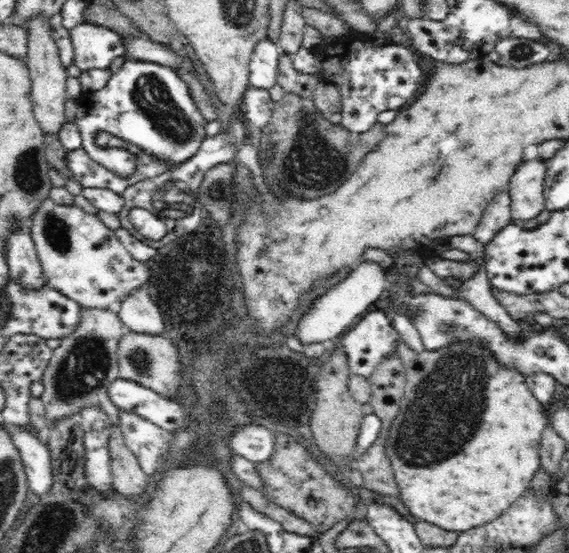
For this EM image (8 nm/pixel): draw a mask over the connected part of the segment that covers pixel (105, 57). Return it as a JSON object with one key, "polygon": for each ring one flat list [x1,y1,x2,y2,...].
{"polygon":[[84,22,69,32,74,46,73,64,82,71,108,69,113,59,126,53,122,36,101,25]]}

